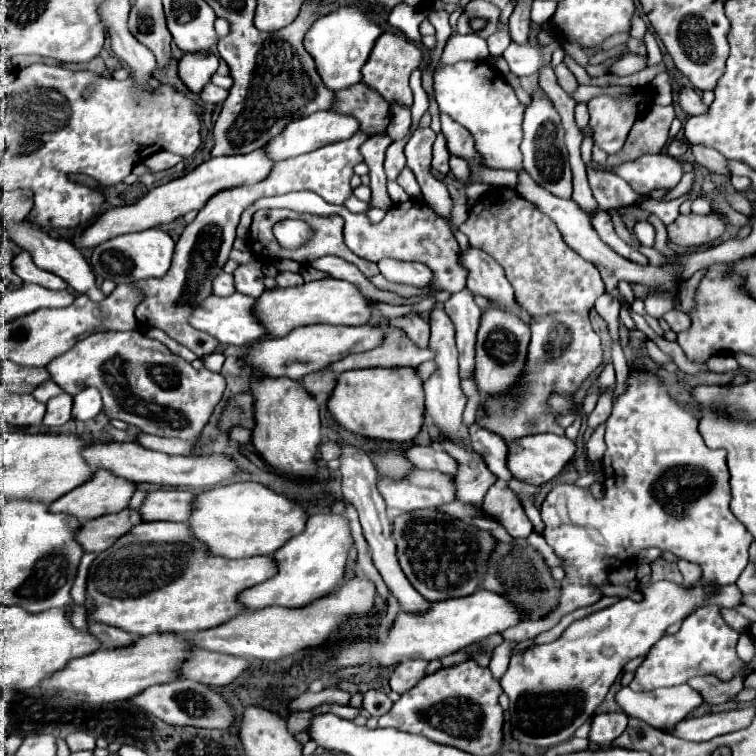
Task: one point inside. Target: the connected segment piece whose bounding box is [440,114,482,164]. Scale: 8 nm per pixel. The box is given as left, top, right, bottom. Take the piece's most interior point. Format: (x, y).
(460, 142)

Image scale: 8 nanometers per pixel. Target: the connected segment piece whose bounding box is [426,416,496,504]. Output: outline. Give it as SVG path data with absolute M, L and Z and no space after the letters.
M426 416L426 424L430 430L432 446L446 450L456 462L458 462L458 474L456 474L456 490L460 502L472 502L480 504L488 492L488 488L496 482L496 474L492 474L484 462L484 458L478 452L464 450L460 446L454 446L448 440L442 440L436 432L436 426Z

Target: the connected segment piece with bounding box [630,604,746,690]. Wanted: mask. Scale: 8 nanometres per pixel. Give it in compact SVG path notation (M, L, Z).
M704 606L688 616L676 634L664 636L656 642L644 662L638 666L634 680L630 684L632 690L656 690L662 686L678 686L686 684L694 676L716 676L722 682L730 682L736 678L744 668L746 662L736 654L738 632L730 628L724 618L720 616L718 606Z

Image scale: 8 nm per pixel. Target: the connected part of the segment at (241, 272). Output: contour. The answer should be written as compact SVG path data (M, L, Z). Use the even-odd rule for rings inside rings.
M258 260L246 265L239 265L234 272L234 282L236 290L246 296L258 298L260 292L264 292L264 282L262 282L262 263Z

